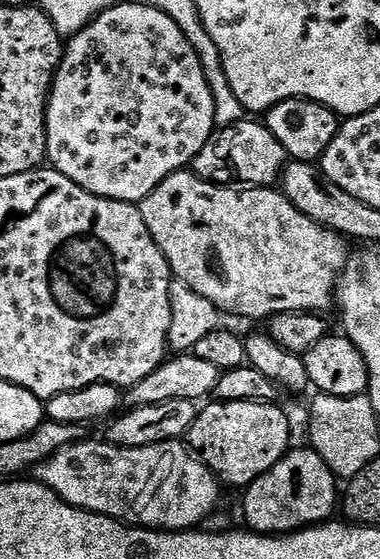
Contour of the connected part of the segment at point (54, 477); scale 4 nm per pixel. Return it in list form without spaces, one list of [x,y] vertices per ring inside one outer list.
[[[83,438],[76,444],[69,444],[67,448],[62,448],[54,456],[50,456],[44,463],[38,465],[36,469],[37,483],[43,484],[44,487],[50,488],[56,495],[60,497],[62,503],[72,505],[75,510],[85,510],[94,512],[99,518],[109,518],[112,520],[121,520],[131,526],[140,528],[149,528],[151,530],[194,530],[199,527],[201,520],[206,520],[214,512],[214,507],[218,504],[218,488],[220,489],[220,481],[201,459],[185,443],[166,440],[162,444],[153,444],[152,446],[144,446],[143,448],[122,448],[119,444],[111,444],[98,440],[89,440]]]

